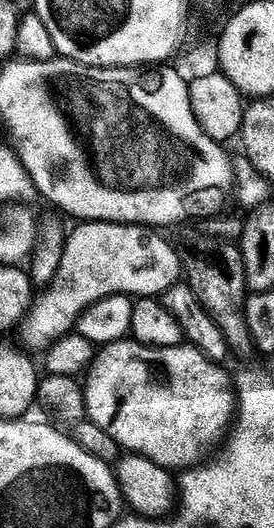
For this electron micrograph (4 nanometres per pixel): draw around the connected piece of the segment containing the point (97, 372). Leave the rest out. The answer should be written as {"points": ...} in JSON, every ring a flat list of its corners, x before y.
{"points":[[125,340,122,342,112,342,109,346,103,347,93,357,92,365,88,367,86,371,86,379,83,383,82,389,84,392,84,408,87,417,91,419,91,422,96,424,98,428,102,428,114,441,117,442,118,446,123,448,125,451,141,454,143,458,149,458,150,461,156,462,159,466,165,468,173,468,172,466,180,466,179,468,188,468,197,461,196,453,204,446,204,438,200,434,196,434,200,429,203,428,207,422,212,422,216,418,216,426,220,430,227,431,230,426,230,419,234,414,234,382,228,374,224,371,225,367,218,362,211,362,201,350,196,350,194,347,187,344,181,344,174,348,162,348,161,350,155,350,153,346,142,346,135,340]]}

